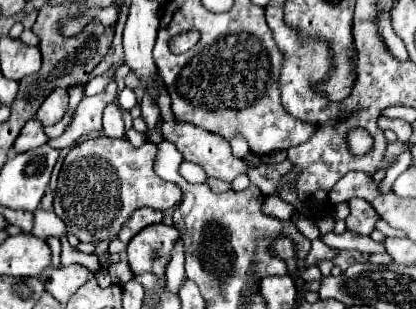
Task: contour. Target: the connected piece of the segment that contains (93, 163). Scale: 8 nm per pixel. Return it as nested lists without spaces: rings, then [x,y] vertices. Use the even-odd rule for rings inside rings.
[[[87,138],[81,144],[75,144],[63,160],[63,168],[59,174],[57,194],[55,194],[55,214],[69,226],[71,234],[75,234],[81,242],[111,242],[117,238],[123,224],[137,208],[153,208],[153,210],[169,210],[181,202],[181,188],[177,184],[161,180],[155,170],[155,154],[157,144],[145,142],[141,148],[135,148],[127,138]]]

